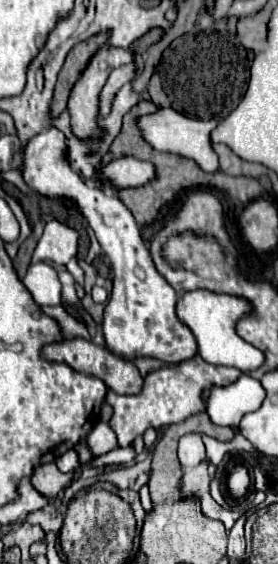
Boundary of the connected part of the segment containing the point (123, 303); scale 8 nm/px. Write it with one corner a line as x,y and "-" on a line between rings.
42,129
42,133
34,135
26,145
24,145
24,153
22,153
22,177
26,181
28,187
36,189
40,195
46,197
66,197
72,199
76,203
76,207
80,209
80,213
84,215
84,219
90,223
92,231
96,233
96,239
100,241
108,263
112,267
112,281
114,281
114,291
112,297
104,309
104,321
102,321
102,333
106,335
106,349
110,349
114,355
134,361
136,357
154,357
166,363
180,363
180,361
188,361
192,359
198,349
196,349
196,339
192,335
192,331
182,325
174,313
176,307
176,291
170,287
170,283
154,269
154,261
148,253
148,249
142,243
140,237
140,229
132,217
132,213
122,205
122,201
118,197
114,197
112,193
104,193
98,187
86,185
82,181
82,177
78,173
74,173
74,169
70,169
70,163
66,161
66,137
60,129

